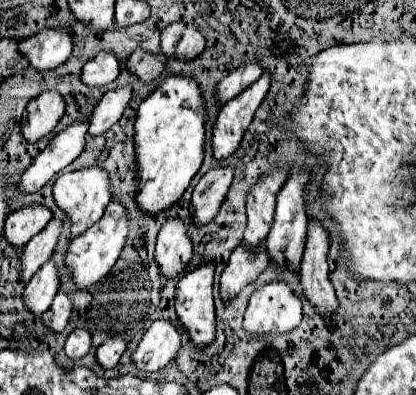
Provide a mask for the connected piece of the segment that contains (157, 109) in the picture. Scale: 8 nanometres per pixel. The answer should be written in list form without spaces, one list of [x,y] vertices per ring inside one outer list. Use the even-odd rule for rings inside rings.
[[[168,75],[160,87],[140,103],[134,125],[136,151],[136,205],[156,217],[170,209],[188,189],[204,157],[204,119],[200,87],[194,79]]]

